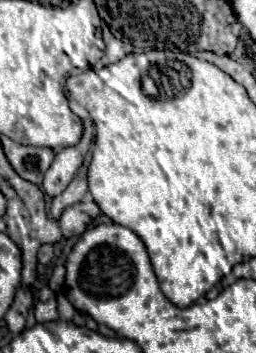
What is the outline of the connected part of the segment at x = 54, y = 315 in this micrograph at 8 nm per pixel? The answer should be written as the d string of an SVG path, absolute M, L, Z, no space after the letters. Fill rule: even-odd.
M52 297L46 303L36 303L36 321L46 323L46 321L56 321L58 319L58 309L56 309L56 299Z

